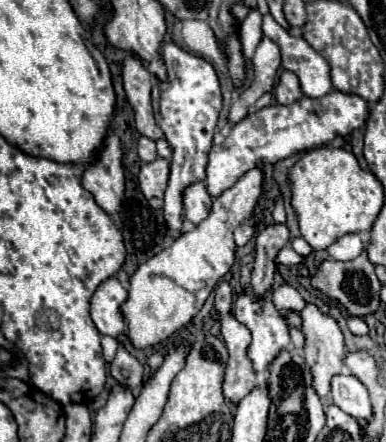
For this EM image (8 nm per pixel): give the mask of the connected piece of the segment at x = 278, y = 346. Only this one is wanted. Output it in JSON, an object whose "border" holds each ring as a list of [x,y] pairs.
{"border":[[[248,287],[248,289],[238,297],[238,301],[234,303],[234,317],[236,317],[242,325],[246,325],[246,327],[250,329],[250,333],[252,333],[252,341],[250,341],[250,347],[248,347],[246,353],[248,353],[248,359],[252,361],[252,367],[254,367],[256,373],[266,371],[268,365],[276,359],[276,355],[290,343],[288,327],[294,325],[294,327],[300,329],[300,325],[302,325],[300,313],[290,313],[288,319],[282,319],[282,317],[278,317],[276,313],[274,313],[274,315],[270,313],[270,317],[268,317],[266,311],[270,311],[270,305],[266,305],[264,301],[254,301],[250,287]]]}

